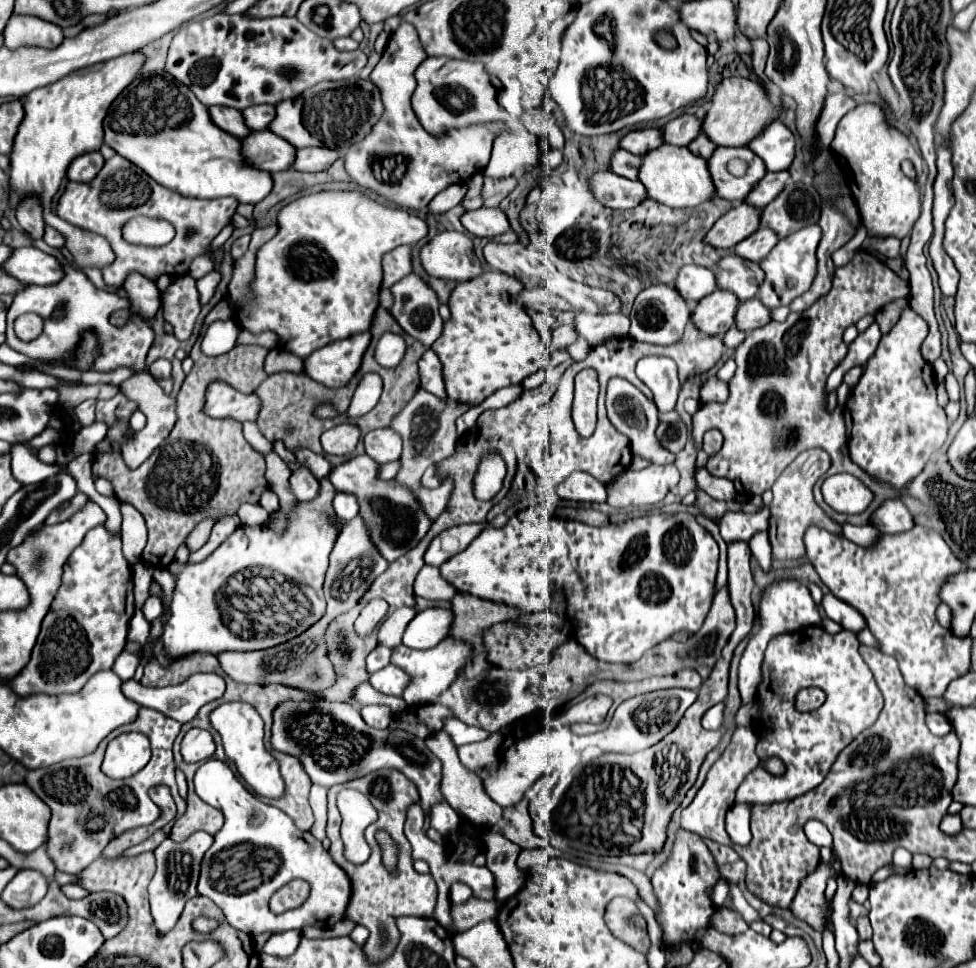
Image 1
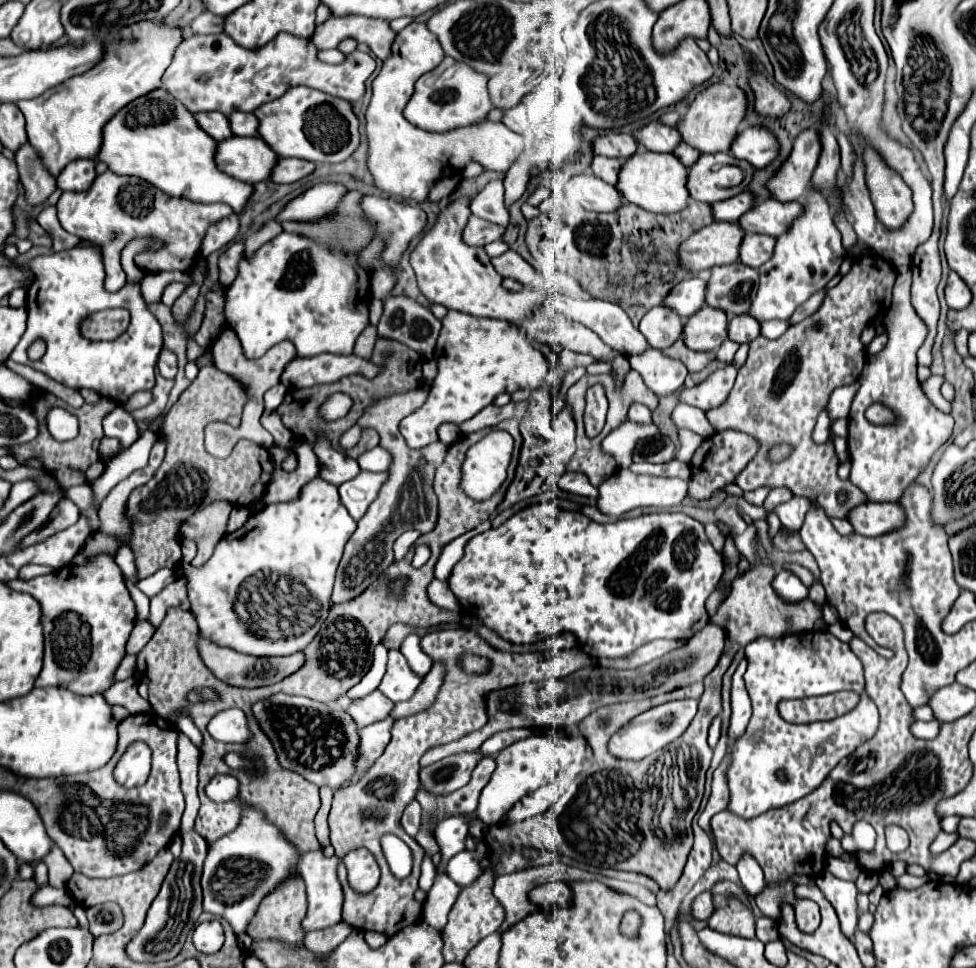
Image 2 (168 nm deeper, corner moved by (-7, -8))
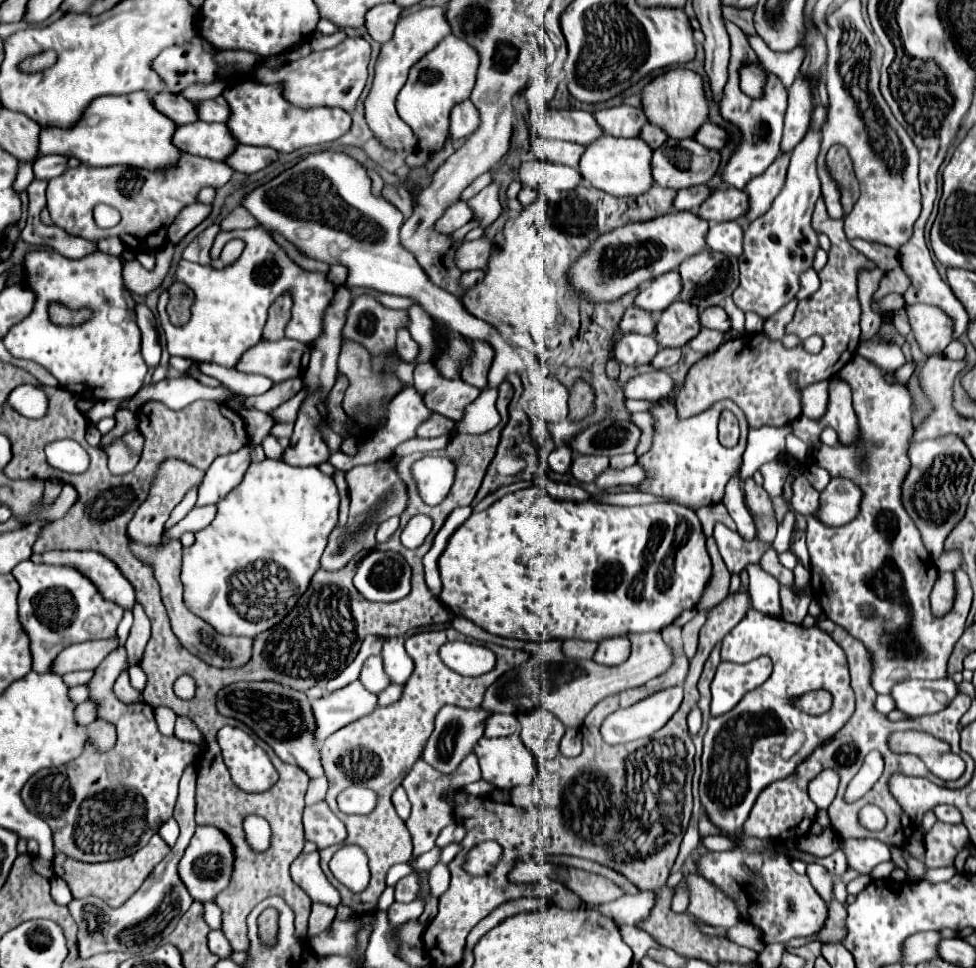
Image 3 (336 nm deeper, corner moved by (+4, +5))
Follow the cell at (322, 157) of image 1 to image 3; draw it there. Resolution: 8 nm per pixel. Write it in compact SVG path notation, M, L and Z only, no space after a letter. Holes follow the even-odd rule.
M239 145L235 147L235 153L227 157L227 165L231 165L233 171L239 173L257 173L263 167L267 167L271 161L277 159L277 151L269 147L249 147L249 145Z

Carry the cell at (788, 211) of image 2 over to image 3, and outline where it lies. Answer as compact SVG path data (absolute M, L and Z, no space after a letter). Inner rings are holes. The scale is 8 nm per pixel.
M715 187L711 195L695 209L695 215L709 223L719 221L737 221L747 211L747 193L731 187Z

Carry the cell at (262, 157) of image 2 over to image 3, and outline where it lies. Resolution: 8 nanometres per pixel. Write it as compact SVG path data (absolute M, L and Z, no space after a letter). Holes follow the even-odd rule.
M195 121L191 125L179 125L175 129L173 145L183 153L223 161L233 153L237 141L231 137L225 123Z

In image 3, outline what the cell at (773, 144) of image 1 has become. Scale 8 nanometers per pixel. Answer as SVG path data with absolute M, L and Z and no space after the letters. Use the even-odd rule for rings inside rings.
M707 121L699 127L699 133L695 133L693 139L707 149L721 149L727 143L727 133L721 127Z

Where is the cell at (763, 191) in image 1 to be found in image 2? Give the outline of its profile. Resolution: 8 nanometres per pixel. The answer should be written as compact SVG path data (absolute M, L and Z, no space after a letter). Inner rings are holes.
M746 190L726 202L718 202L718 204L712 204L712 208L716 210L714 212L714 220L730 220L730 222L738 222L748 210L752 210L756 206L756 196Z

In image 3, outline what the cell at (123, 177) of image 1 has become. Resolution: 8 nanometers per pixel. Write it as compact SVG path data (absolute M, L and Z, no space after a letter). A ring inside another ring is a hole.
M181 153L179 161L171 169L137 169L137 167L89 167L79 165L67 169L63 175L49 181L47 209L57 227L71 235L79 235L91 241L101 237L119 237L133 253L155 251L167 243L167 227L177 213L197 201L197 193L203 185L225 185L233 175L233 169L221 161L207 161L203 157L191 157ZM105 203L121 213L119 225L111 229L99 229L93 221L93 207Z

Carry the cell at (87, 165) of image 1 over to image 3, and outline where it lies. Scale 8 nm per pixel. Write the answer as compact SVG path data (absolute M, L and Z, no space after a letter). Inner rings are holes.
M43 155L33 165L35 179L45 179L45 181L59 177L59 173L63 173L65 169L67 169L67 157L63 155Z

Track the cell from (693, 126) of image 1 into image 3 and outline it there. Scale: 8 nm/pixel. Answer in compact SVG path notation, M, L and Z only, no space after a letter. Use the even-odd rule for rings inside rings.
M617 105L607 107L593 113L597 125L603 129L603 133L613 137L637 137L641 127L647 123L643 111L639 107L629 105Z

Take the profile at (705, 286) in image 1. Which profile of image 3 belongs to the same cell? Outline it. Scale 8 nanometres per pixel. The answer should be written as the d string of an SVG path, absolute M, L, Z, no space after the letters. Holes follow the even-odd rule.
M677 271L663 273L649 281L635 297L635 305L649 313L665 311L681 293L681 277Z

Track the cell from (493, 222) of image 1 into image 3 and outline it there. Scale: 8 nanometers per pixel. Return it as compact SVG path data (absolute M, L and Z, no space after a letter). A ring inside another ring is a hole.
M457 201L457 203L453 203L451 207L445 209L443 217L439 217L439 221L435 223L435 229L437 229L439 233L449 235L449 233L453 233L455 229L463 227L465 223L469 223L469 219L471 219L471 209L467 207L465 201Z

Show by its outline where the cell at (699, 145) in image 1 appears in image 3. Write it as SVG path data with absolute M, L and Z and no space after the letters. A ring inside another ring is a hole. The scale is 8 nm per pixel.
M651 123L643 125L639 137L641 137L643 141L647 141L647 145L651 145L651 149L657 149L657 147L663 145L663 141L667 141L667 135L665 135L657 125L651 125Z

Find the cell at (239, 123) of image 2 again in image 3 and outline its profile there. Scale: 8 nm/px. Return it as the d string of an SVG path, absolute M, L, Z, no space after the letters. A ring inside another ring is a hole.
M215 97L211 101L199 101L197 113L201 121L207 123L227 123L229 119L229 105L223 97Z

